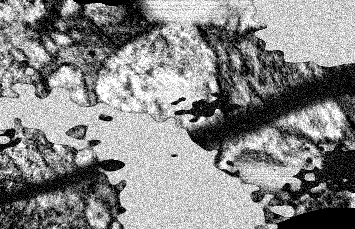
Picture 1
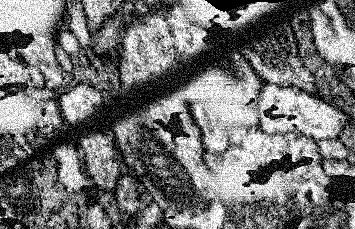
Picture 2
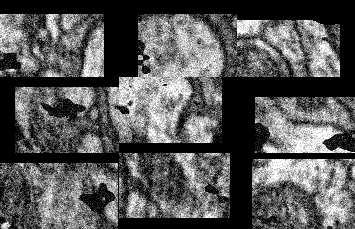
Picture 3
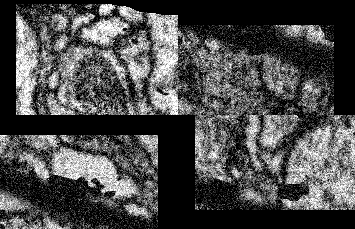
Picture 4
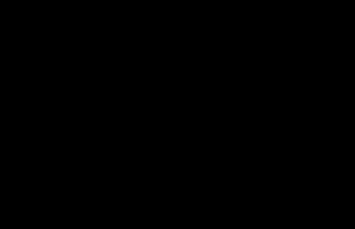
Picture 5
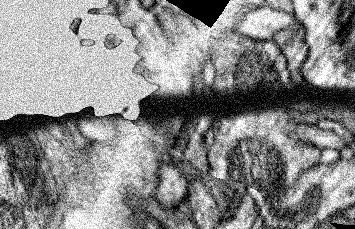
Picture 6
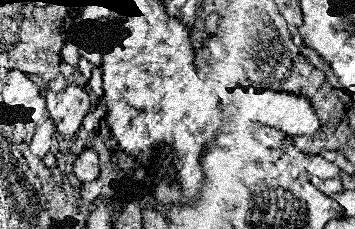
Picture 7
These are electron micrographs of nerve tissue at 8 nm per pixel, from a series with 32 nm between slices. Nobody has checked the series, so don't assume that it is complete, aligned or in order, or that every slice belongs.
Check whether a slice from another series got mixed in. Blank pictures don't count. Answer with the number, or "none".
none

